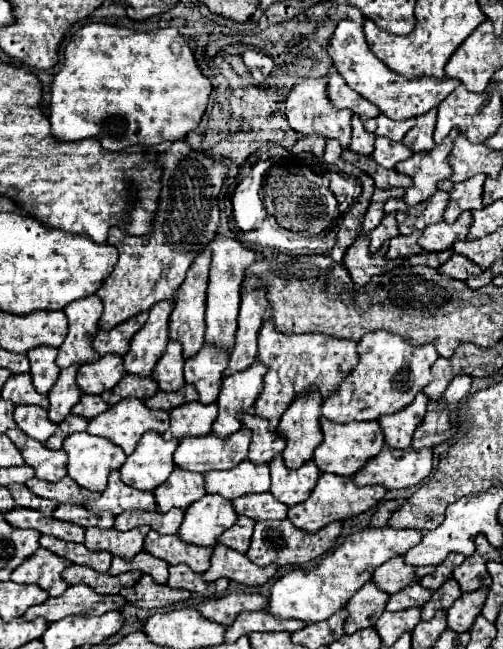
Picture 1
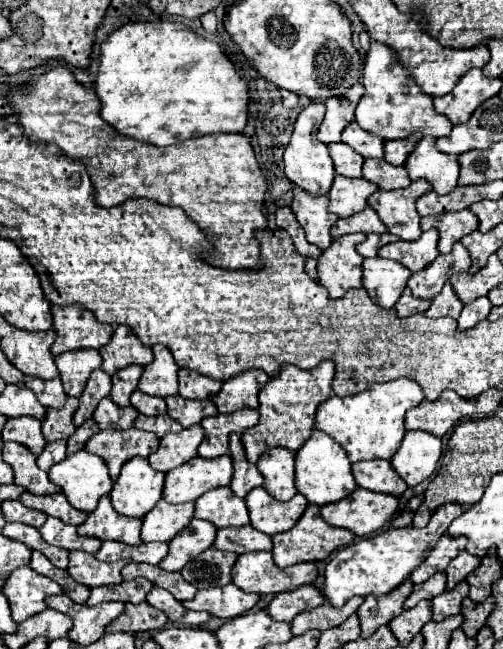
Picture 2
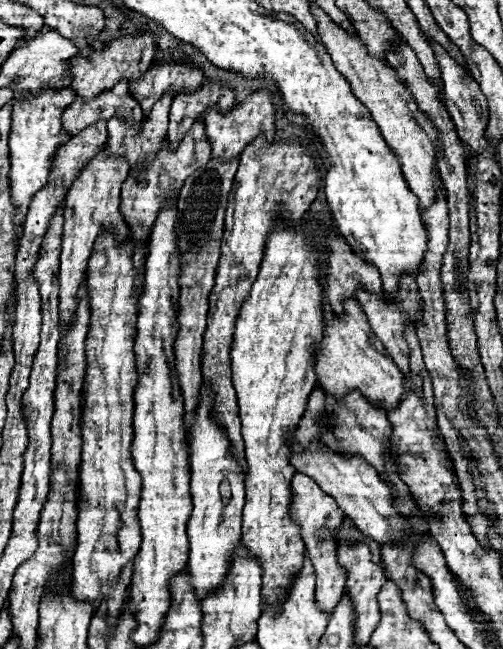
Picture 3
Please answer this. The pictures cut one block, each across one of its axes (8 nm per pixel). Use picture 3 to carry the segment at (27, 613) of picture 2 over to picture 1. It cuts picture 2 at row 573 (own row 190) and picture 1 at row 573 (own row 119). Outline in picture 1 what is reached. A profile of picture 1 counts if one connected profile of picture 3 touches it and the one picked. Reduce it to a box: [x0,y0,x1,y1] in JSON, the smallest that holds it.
[10,548,70,596]

